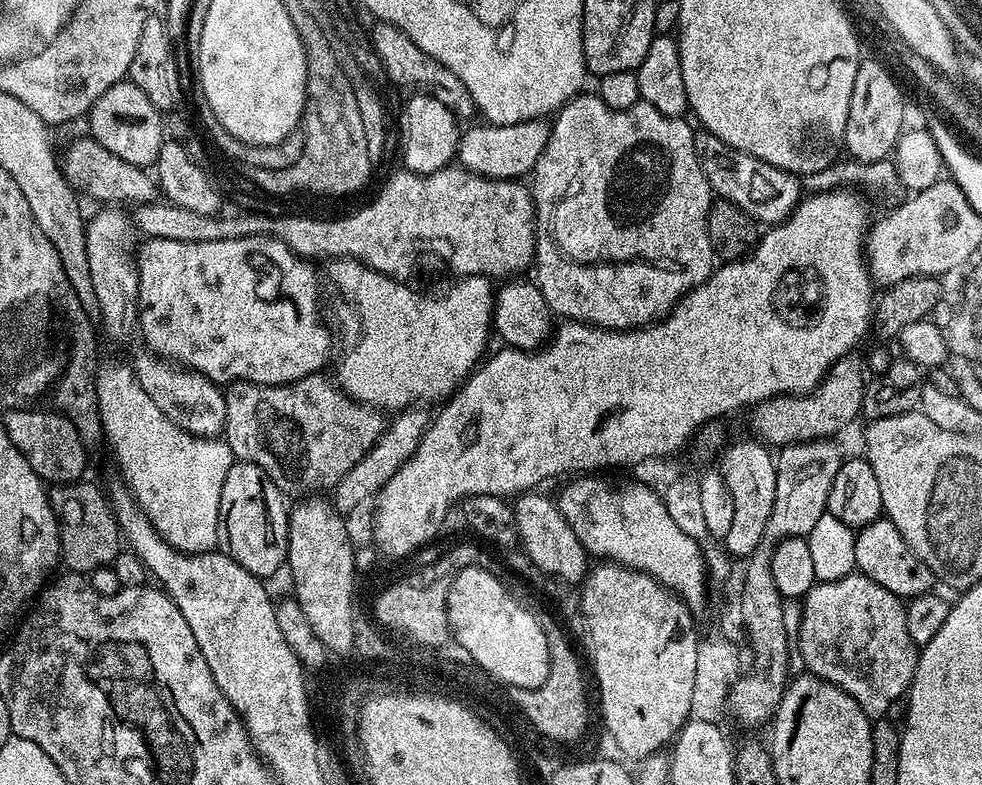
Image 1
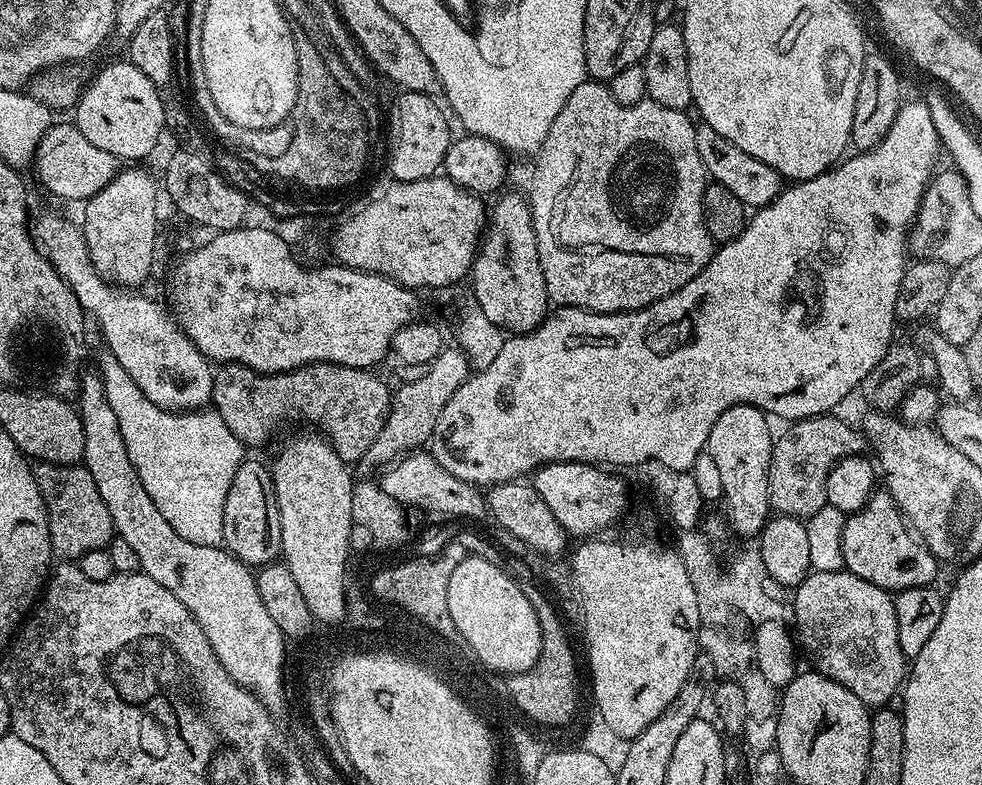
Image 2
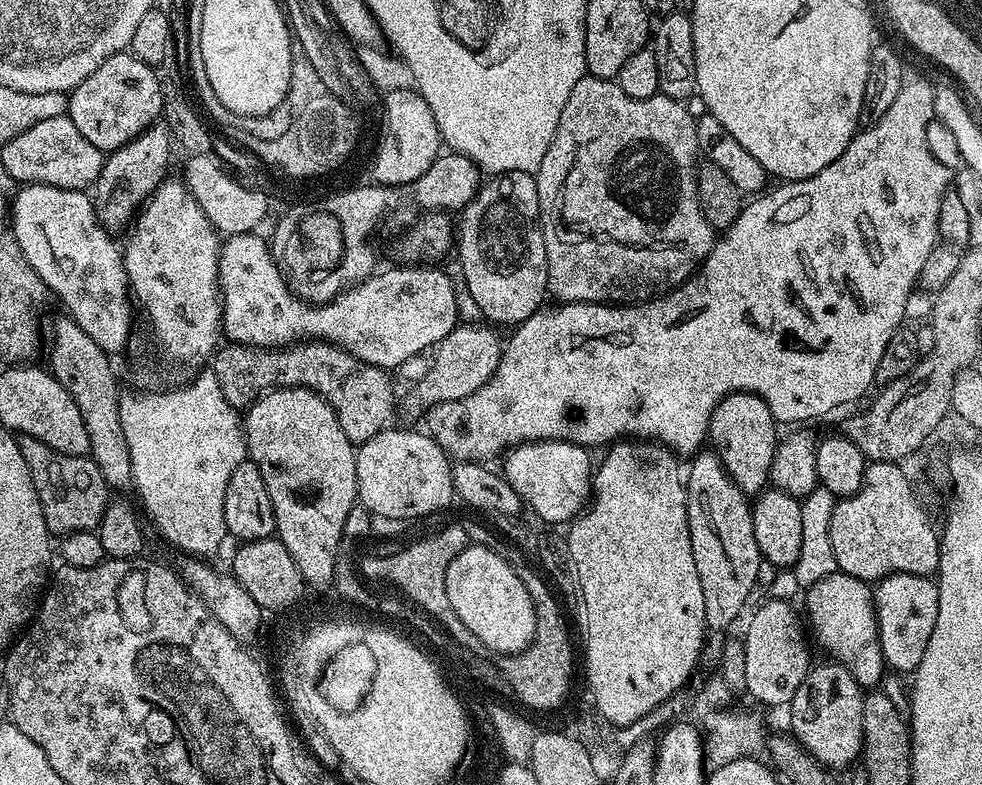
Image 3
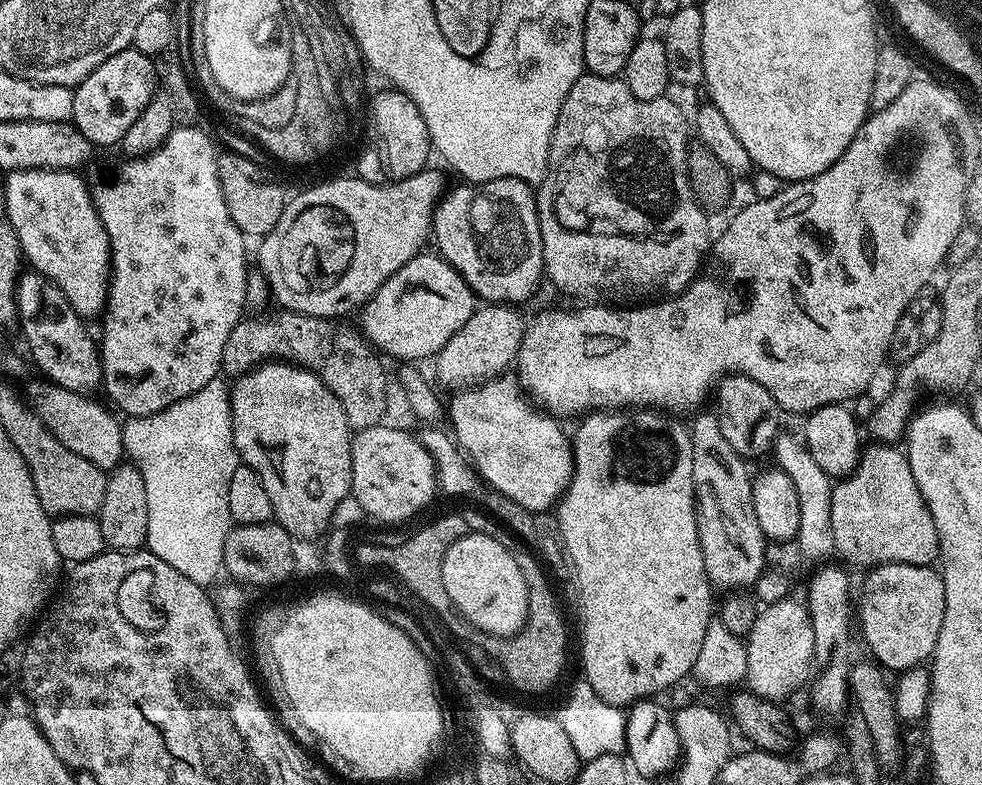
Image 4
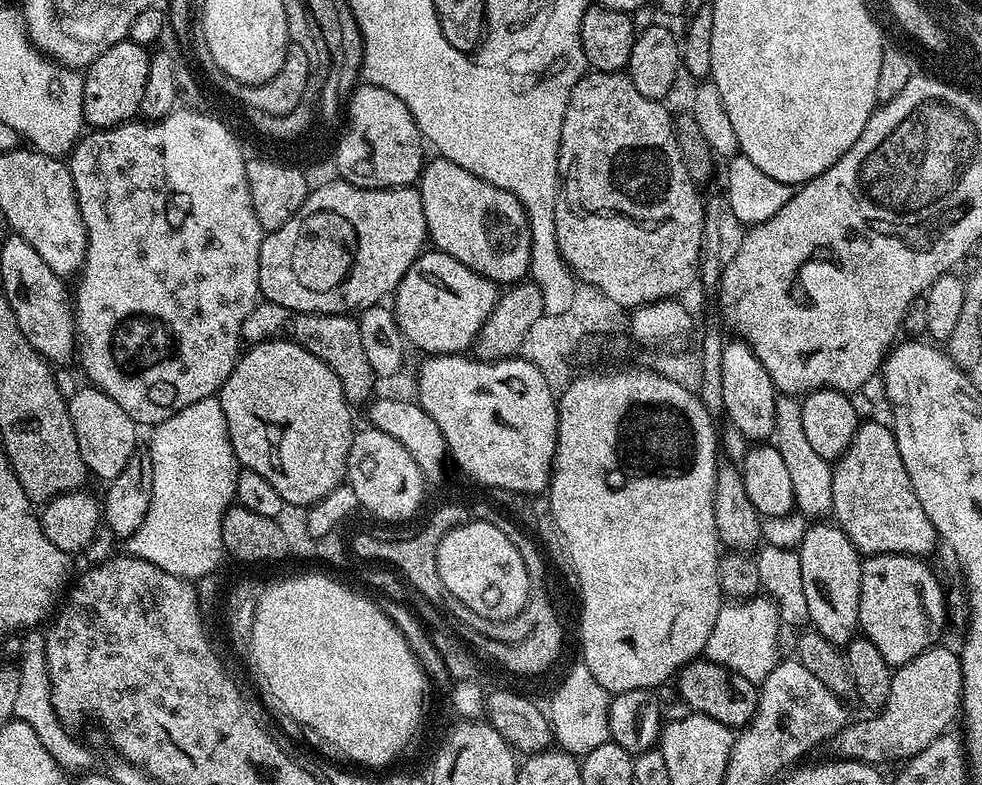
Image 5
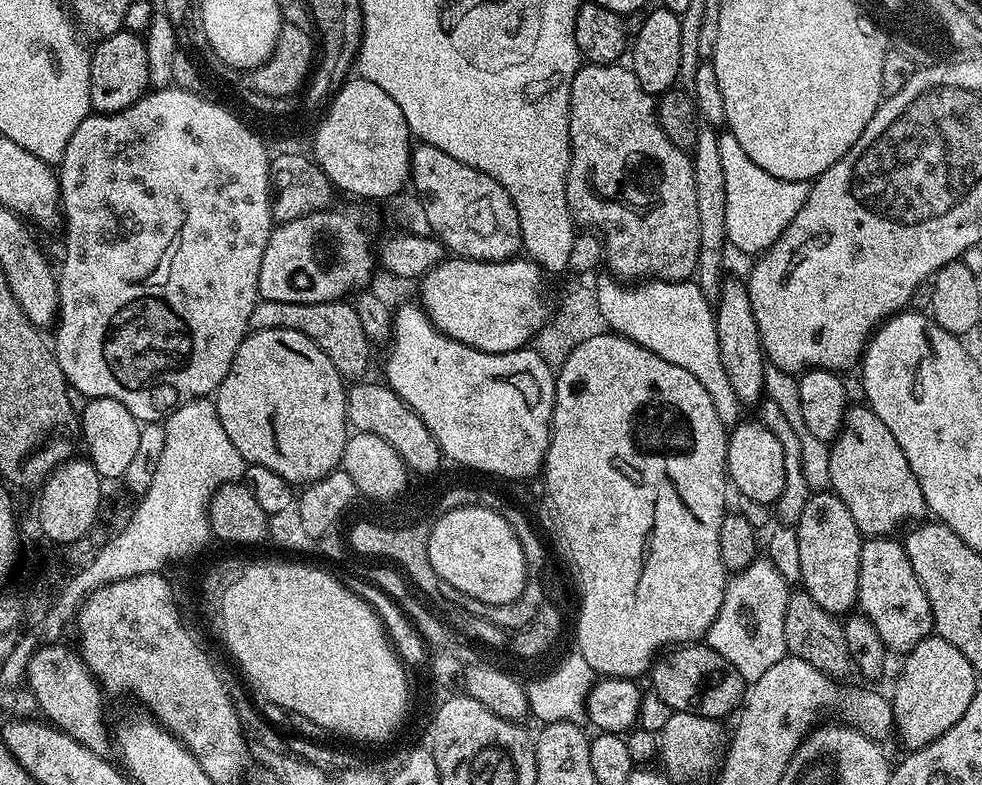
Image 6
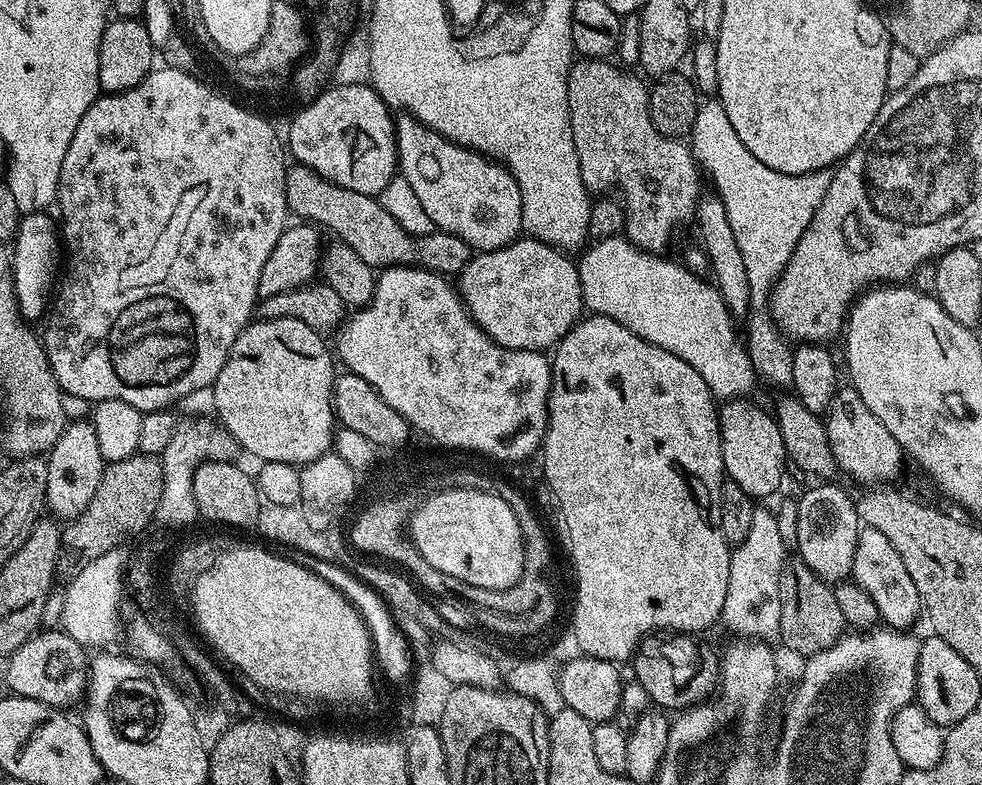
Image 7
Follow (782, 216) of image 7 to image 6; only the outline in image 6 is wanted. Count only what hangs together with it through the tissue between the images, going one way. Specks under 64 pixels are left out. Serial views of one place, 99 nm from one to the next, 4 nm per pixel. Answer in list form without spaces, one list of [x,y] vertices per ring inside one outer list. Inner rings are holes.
[[[731,134],[721,135],[719,141],[719,157],[726,180],[727,243],[740,252],[763,254],[784,233],[786,226],[794,222],[798,210],[802,210],[808,200],[809,185],[802,180],[783,180],[774,178],[774,174],[766,174]]]

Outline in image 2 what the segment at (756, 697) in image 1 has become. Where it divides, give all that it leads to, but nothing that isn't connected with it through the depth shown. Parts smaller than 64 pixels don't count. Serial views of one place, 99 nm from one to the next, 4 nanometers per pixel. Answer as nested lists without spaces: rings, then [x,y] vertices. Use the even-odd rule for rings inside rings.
[[[836,414],[813,416],[809,420],[798,420],[787,425],[784,433],[775,437],[768,471],[768,489],[770,490],[769,509],[782,516],[796,516],[807,521],[809,516],[818,514],[828,503],[826,494],[826,478],[830,470],[839,460],[848,456],[858,456],[865,451],[866,437],[859,427],[851,428],[844,420],[839,420]]]

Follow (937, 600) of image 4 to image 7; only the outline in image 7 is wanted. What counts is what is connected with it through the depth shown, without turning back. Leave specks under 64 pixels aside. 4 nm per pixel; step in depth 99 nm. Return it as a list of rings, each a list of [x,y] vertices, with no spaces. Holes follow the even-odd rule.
[[[861,527],[858,546],[854,550],[851,579],[862,586],[870,598],[874,598],[874,606],[878,606],[880,619],[887,627],[908,630],[913,627],[911,624],[916,619],[921,619],[922,605],[918,586],[914,586],[914,578],[910,578],[898,550],[894,550],[893,544],[887,540],[886,534],[882,534],[882,530]]]

